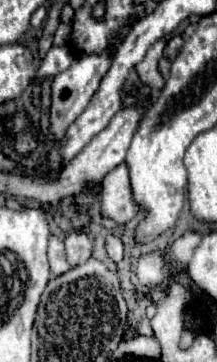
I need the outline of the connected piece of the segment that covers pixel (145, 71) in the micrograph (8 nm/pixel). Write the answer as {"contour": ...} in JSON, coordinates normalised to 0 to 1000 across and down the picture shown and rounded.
{"contour":[[[760,105],[733,110],[733,116],[687,138],[687,149],[668,155],[668,166],[659,166],[650,177],[631,177],[631,204],[641,204],[650,227],[677,232],[677,238],[696,238],[705,249],[733,249],[733,243],[751,238],[751,210],[742,210],[733,193],[724,193],[724,171],[733,171],[733,160],[742,160],[742,149],[751,149],[760,122],[770,122]]]}

